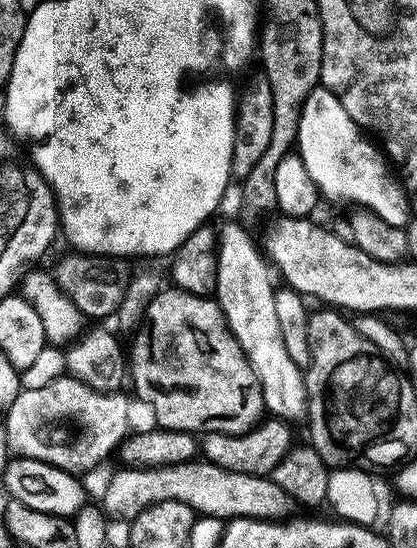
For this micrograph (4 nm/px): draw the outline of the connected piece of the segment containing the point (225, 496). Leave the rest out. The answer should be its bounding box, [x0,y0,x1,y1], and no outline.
[103,459,294,523]

